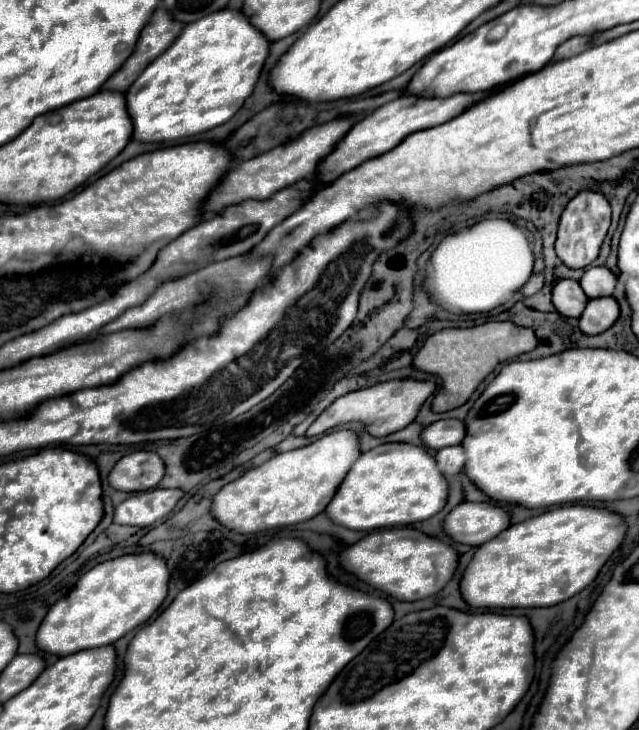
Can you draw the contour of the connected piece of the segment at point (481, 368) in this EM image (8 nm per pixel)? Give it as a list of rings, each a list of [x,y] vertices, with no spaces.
[[[486,322],[474,328],[446,328],[440,330],[424,342],[420,352],[414,358],[414,366],[428,374],[442,378],[442,386],[434,396],[432,410],[448,412],[466,404],[476,388],[484,382],[488,374],[496,370],[504,360],[512,360],[524,352],[530,352],[538,346],[538,338],[532,328],[522,328],[512,322]]]

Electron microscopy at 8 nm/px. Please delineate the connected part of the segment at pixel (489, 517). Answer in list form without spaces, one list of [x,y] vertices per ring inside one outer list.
[[[464,502],[456,506],[444,520],[450,538],[462,544],[480,546],[510,526],[510,514],[502,506],[486,502]]]

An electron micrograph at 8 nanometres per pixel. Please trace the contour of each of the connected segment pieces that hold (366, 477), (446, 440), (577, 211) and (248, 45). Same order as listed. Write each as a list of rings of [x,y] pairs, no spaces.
[[[404,442],[382,444],[364,452],[354,462],[326,512],[332,522],[350,530],[368,532],[376,528],[408,526],[440,512],[446,506],[448,490],[446,478],[424,446]]]
[[[438,420],[430,426],[424,428],[422,440],[428,448],[446,448],[446,446],[456,446],[466,438],[466,424],[462,420]]]
[[[580,192],[578,196],[574,196],[562,218],[560,218],[560,226],[558,226],[558,240],[556,240],[556,254],[558,258],[564,262],[564,266],[568,268],[586,268],[588,264],[592,264],[598,254],[600,254],[600,246],[608,234],[610,228],[610,204],[604,198],[604,194],[600,192]]]
[[[218,10],[200,18],[198,22],[186,24],[176,42],[160,54],[150,66],[136,78],[126,92],[128,112],[134,120],[134,138],[142,142],[166,142],[188,138],[206,132],[218,124],[230,120],[254,92],[264,62],[270,54],[270,40],[246,18],[242,10]]]

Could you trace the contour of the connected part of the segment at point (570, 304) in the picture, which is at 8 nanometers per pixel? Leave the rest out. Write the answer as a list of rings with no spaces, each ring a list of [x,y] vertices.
[[[558,280],[552,290],[552,302],[556,310],[570,318],[580,318],[588,304],[588,298],[576,280]]]

